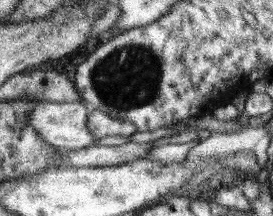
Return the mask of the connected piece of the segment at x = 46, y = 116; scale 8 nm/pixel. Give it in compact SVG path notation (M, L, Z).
M43 102L25 115L25 122L27 126L33 126L49 144L65 148L65 151L79 150L97 144L100 139L87 128L87 115L90 111L89 107L79 102Z

